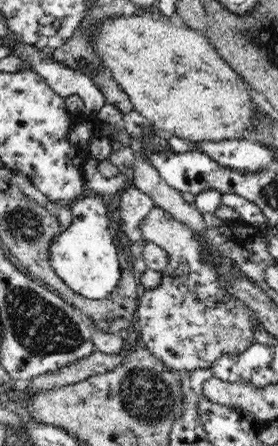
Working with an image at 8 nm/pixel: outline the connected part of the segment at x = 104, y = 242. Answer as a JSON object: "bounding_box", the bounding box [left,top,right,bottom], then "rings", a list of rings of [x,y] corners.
{"bounding_box":[49,192,125,300],"rings":[[[86,192],[72,202],[72,223],[53,241],[49,257],[51,267],[64,283],[76,294],[90,300],[107,298],[115,292],[116,286],[125,277],[118,248],[110,236],[105,199],[100,194]]]}

